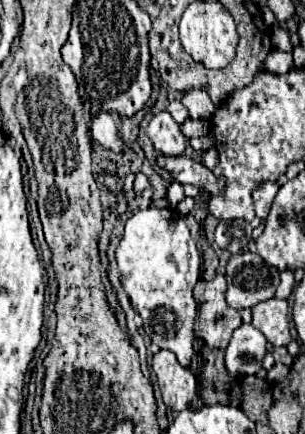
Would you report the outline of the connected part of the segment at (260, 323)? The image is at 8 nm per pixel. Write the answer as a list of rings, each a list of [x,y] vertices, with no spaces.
[[[267,299],[253,307],[253,325],[267,337],[273,347],[289,345],[289,305],[285,299]]]

